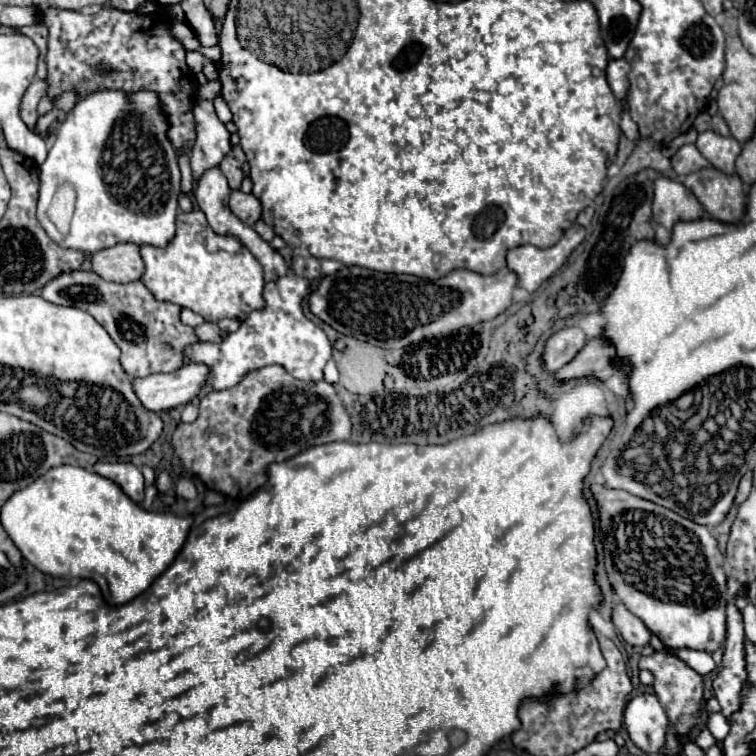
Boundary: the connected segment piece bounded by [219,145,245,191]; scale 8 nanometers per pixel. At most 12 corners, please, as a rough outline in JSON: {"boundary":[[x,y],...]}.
{"boundary":[[241,145],[221,161],[219,169],[227,177],[229,187],[235,191],[241,187],[241,165],[245,153]]}

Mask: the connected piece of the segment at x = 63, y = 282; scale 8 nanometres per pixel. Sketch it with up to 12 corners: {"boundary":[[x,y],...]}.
{"boundary":[[61,273],[41,297],[83,309],[129,377],[177,371],[197,341],[141,281]]}

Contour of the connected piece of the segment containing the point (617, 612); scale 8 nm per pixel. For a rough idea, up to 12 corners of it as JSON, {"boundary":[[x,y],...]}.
{"boundary":[[623,603],[613,609],[613,623],[631,647],[645,647],[651,631]]}

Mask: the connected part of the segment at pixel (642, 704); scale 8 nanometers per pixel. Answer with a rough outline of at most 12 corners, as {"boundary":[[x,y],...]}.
{"boundary":[[653,693],[633,697],[623,721],[649,755],[663,749],[669,719]]}

